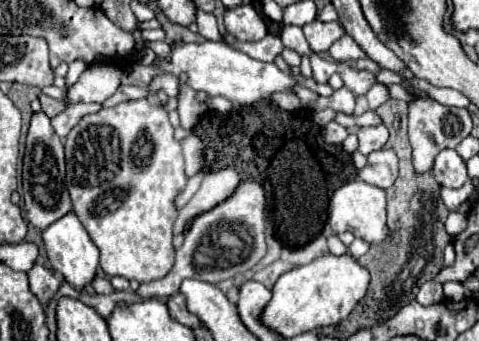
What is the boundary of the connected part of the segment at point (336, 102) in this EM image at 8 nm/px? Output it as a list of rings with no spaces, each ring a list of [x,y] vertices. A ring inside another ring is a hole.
[[[343,87],[339,91],[335,91],[331,97],[319,97],[317,101],[317,109],[335,109],[339,113],[345,113],[345,115],[353,115],[353,109],[355,109],[355,95]]]

